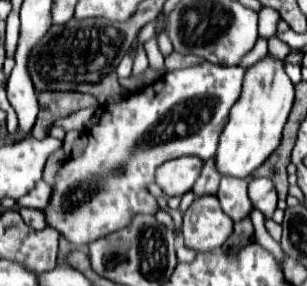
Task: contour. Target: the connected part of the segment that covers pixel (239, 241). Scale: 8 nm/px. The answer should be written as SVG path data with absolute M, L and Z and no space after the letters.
M244 217L238 223L234 223L234 233L228 239L228 243L222 247L222 251L226 255L236 255L236 251L240 251L242 247L250 243L254 243L254 227L252 227L250 217Z

